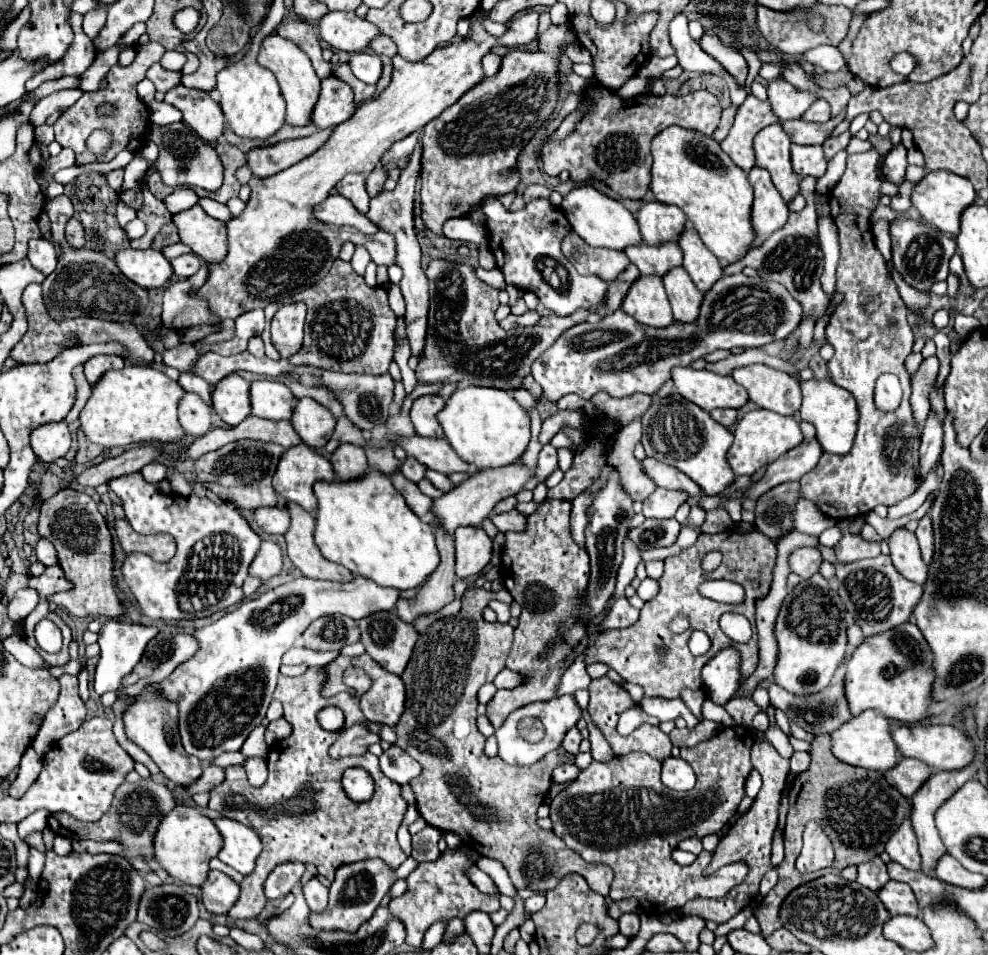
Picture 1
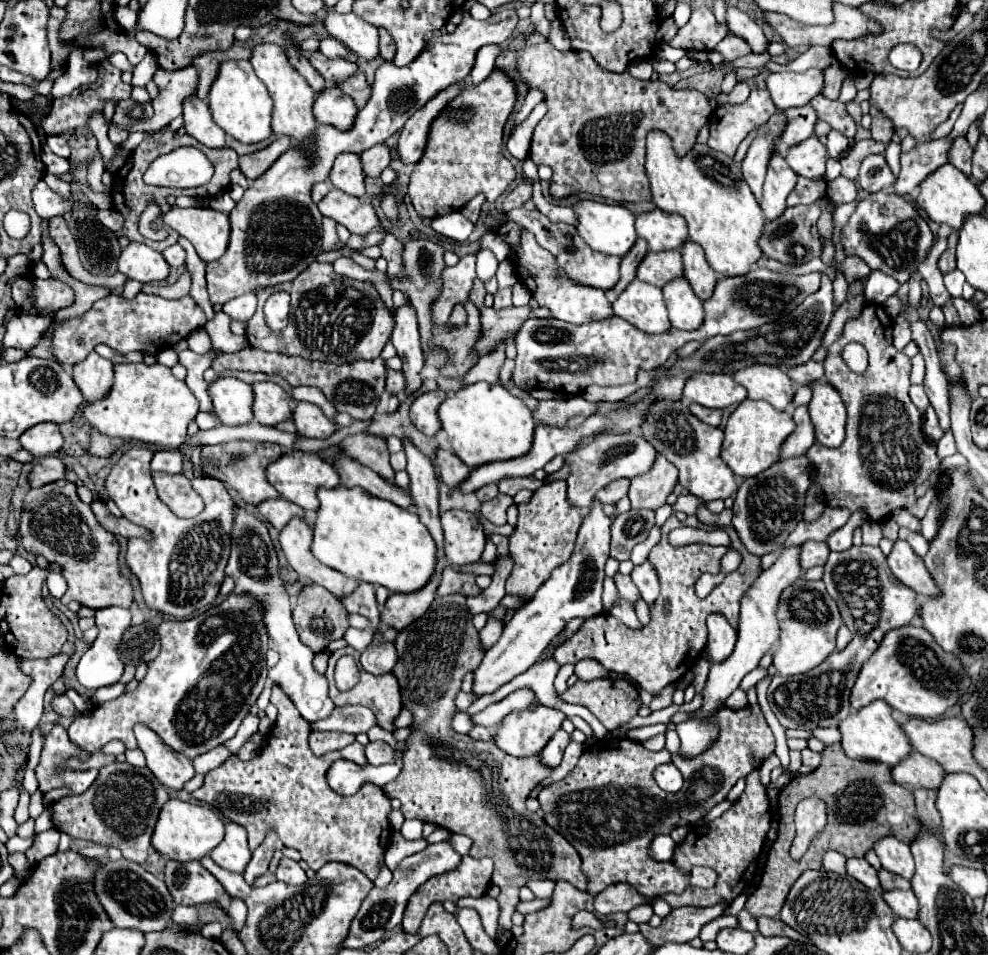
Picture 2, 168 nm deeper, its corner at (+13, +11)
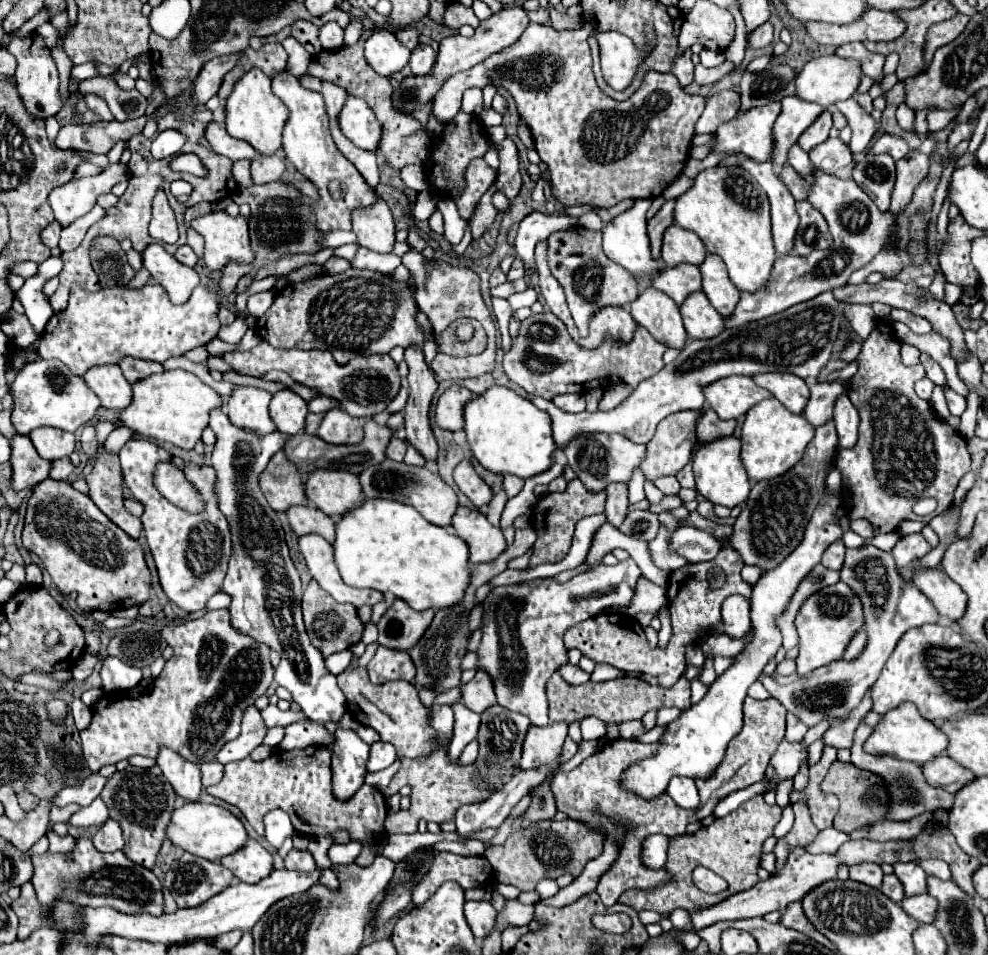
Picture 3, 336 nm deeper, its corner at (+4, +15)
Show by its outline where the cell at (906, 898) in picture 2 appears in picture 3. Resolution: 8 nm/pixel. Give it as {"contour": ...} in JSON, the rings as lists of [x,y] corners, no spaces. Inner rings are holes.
{"contour":[[[920,893],[920,895],[914,895],[914,897],[904,897],[900,901],[900,905],[918,923],[932,923],[934,921],[936,899],[930,897],[928,893]]]}

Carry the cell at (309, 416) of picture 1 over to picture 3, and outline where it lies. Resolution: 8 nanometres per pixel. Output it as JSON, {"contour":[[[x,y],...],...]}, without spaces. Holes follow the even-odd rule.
{"contour":[[[330,409],[326,411],[316,435],[326,443],[360,443],[362,441],[362,419],[350,417],[344,409]]]}

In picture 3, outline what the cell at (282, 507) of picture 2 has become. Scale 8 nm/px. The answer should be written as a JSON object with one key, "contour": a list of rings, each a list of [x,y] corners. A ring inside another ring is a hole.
{"contour":[[[294,505],[286,511],[286,517],[296,535],[318,533],[326,541],[334,541],[334,521],[314,505]]]}

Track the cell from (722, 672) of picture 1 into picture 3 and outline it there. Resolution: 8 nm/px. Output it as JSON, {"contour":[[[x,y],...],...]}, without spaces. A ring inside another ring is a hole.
{"contour":[[[730,595],[722,603],[724,633],[732,639],[742,639],[750,631],[750,601],[742,595]]]}

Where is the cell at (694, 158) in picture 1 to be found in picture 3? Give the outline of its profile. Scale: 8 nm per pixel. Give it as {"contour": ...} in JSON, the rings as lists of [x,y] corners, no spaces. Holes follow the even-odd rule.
{"contour":[[[716,165],[700,171],[692,187],[676,197],[674,221],[694,231],[706,245],[708,253],[724,259],[732,283],[740,291],[756,291],[766,285],[772,263],[776,259],[774,241],[770,233],[770,205],[766,193],[742,167]]]}

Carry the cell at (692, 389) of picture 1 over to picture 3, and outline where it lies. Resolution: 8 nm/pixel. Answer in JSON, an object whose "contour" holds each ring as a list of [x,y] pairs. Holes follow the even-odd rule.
{"contour":[[[724,377],[706,385],[704,397],[720,419],[738,419],[752,405],[772,395],[770,391],[758,387],[750,377]]]}

